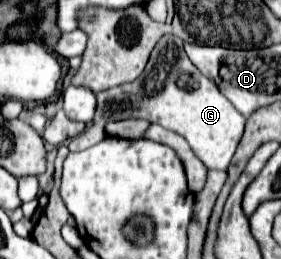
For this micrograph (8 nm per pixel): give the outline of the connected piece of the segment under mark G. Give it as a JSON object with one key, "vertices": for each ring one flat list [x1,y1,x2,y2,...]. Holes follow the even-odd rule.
{"vertices":[[166,34,158,40,146,64,146,70,134,82,120,84,116,88,108,88,96,94,96,114,90,128,90,138,88,138,88,130,86,130,86,140,84,140,84,132,72,138,68,142,70,152,80,152,100,142,100,138,94,136,102,136,102,128,106,122,108,122,106,134,120,136,120,138,144,136,150,122,160,124,162,128,180,134,190,144,192,152,204,162,204,166,216,168,216,170,208,170,208,182,204,184,202,192,194,194,192,220,188,226,188,242,192,238,204,238,214,200,226,180,226,172,218,172,218,170,228,168,234,150,242,138,246,118,240,112,236,112,236,108,220,94,220,90,214,86,212,80,208,80,204,74,200,74,200,70,196,70,196,66,184,54,184,42,178,36],[126,118,144,118,144,120,126,120]]}

